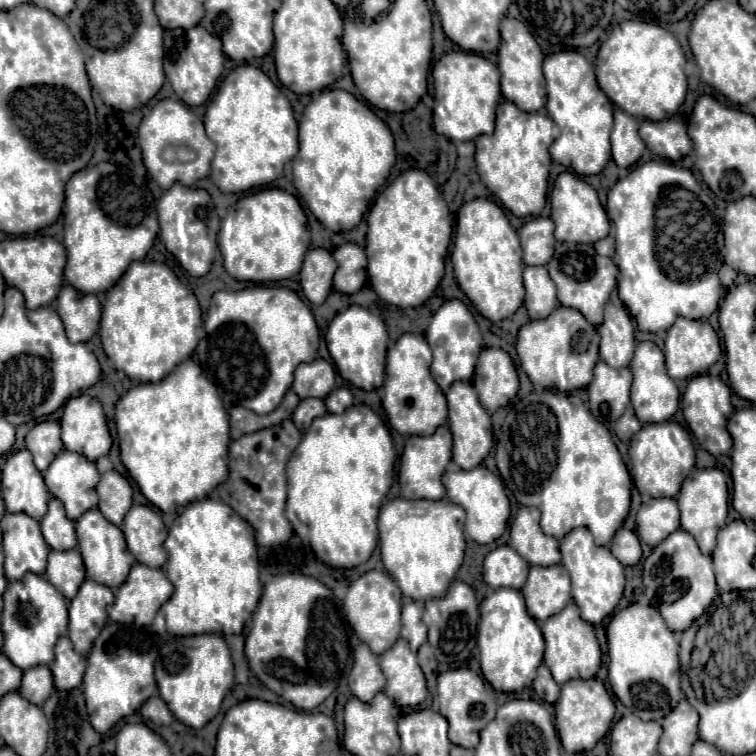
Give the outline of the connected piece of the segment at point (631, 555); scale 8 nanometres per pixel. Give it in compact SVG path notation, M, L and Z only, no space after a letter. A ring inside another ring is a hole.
M620 528L616 532L616 536L612 538L612 542L608 544L610 552L624 564L624 566L634 566L638 564L638 560L642 558L642 548L640 548L640 540L632 530Z

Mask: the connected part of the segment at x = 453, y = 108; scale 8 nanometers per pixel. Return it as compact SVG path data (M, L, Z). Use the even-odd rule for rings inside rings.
M448 52L436 62L432 76L434 76L434 130L438 134L456 142L476 140L480 134L493 134L496 108L500 102L500 72L496 64L472 52Z

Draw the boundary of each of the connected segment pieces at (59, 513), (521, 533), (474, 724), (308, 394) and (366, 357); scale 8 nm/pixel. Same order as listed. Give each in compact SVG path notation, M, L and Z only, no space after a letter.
M50 498L48 514L40 520L40 528L52 550L72 550L76 546L74 522L64 514L64 504L58 498Z
M522 506L510 524L510 546L532 566L560 564L558 540L540 530L540 512Z
M468 668L448 670L438 676L438 702L440 702L440 714L448 720L448 738L452 744L464 746L464 748L476 748L480 738L480 730L496 716L496 694L488 682L478 676L476 672Z
M318 358L312 364L300 364L294 374L292 390L304 398L326 398L334 388L334 368L330 362Z
M350 306L344 312L336 314L326 332L326 342L332 360L340 376L352 382L362 390L378 390L384 384L384 366L386 366L386 348L388 348L388 330L380 316L372 314L362 306Z

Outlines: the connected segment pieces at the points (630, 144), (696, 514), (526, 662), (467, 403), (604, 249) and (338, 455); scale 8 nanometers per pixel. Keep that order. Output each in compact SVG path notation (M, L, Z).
M620 108L614 110L614 128L610 134L612 158L618 168L630 168L636 164L646 150L642 138L638 136L638 120Z
M696 468L684 480L684 486L676 500L682 514L682 528L694 536L702 554L706 556L712 554L716 546L716 534L720 532L720 528L724 528L728 516L728 482L724 472L720 468L704 468L704 470Z
M494 590L480 604L478 626L480 666L484 678L500 692L518 692L530 686L544 656L544 638L536 620L526 612L524 596L518 590Z
M454 382L450 390L446 392L448 398L448 424L454 436L454 448L452 448L452 460L462 470L472 470L482 464L482 460L488 456L494 436L492 436L492 422L490 414L480 406L478 394L470 382Z
M608 236L608 238L600 240L600 242L596 242L594 248L596 248L596 252L598 252L600 256L610 256L610 258L612 258L612 256L614 256L614 238Z
M352 406L342 414L316 418L310 430L294 450L286 467L286 516L294 532L308 540L318 560L330 568L354 568L370 558L378 544L376 518L382 498L388 494L395 476L396 450L384 420L368 406Z

